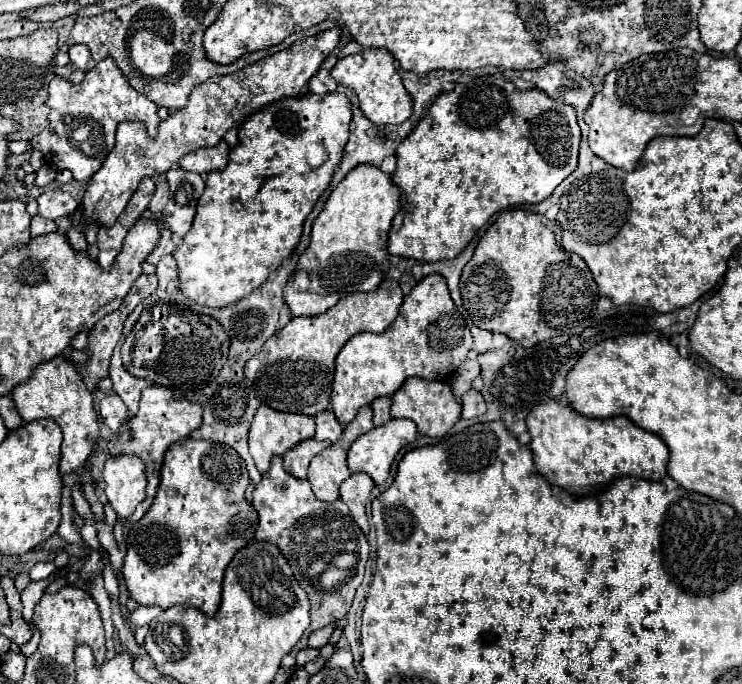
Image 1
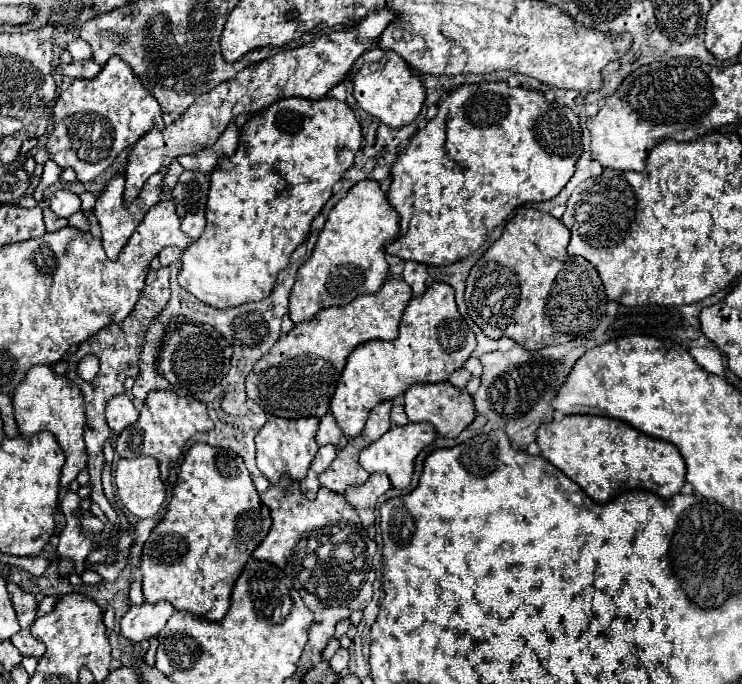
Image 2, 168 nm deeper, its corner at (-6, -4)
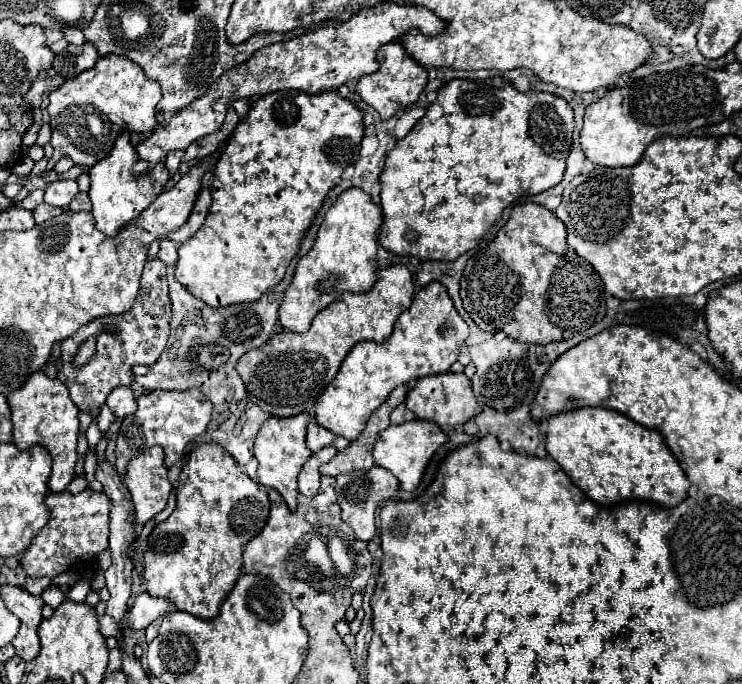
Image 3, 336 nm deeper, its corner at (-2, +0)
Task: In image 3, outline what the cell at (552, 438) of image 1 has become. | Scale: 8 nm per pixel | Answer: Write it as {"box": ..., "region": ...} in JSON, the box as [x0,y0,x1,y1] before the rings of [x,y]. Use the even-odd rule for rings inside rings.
{"box":[546,408,690,508],"region":[[[580,408],[552,416],[546,430],[546,450],[562,466],[572,484],[602,506],[648,500],[662,508],[674,508],[688,496],[690,482],[662,442],[662,434],[614,410]]]}

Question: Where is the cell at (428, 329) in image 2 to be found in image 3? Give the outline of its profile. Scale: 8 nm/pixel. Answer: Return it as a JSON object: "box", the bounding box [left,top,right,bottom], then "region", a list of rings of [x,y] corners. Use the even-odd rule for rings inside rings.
{"box":[314,282,468,440],"region":[[[438,282],[426,284],[416,292],[410,308],[400,314],[386,342],[360,342],[348,352],[340,372],[314,404],[316,422],[338,436],[354,440],[364,430],[370,414],[384,404],[396,386],[430,374],[448,372],[466,338],[468,324],[456,312],[446,288]]]}

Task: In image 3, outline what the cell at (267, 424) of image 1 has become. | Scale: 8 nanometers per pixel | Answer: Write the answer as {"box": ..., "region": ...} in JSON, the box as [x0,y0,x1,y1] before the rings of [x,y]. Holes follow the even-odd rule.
{"box":[254,414,312,510],"region":[[[298,414],[292,418],[268,418],[254,444],[254,456],[258,458],[258,482],[266,488],[274,488],[282,494],[288,508],[296,510],[296,498],[298,498],[298,484],[296,478],[310,458],[310,450],[306,448],[306,426],[312,420],[310,414]]]}

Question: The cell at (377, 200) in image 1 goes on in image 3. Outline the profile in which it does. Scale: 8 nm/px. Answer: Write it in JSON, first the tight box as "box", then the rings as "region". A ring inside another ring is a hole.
{"box":[280,188,382,332],"region":[[[360,188],[344,190],[328,208],[318,230],[312,250],[300,258],[294,280],[284,292],[280,304],[280,322],[290,332],[306,332],[312,318],[332,304],[344,292],[366,292],[376,282],[378,262],[376,232],[382,224],[382,212],[370,202],[370,196]]]}

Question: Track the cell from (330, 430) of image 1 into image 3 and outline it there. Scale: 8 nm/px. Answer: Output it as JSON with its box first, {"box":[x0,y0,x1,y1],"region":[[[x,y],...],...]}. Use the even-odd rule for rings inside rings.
{"box":[306,420,340,452],"region":[[[312,420],[312,422],[308,424],[306,446],[308,446],[312,452],[320,452],[320,450],[326,448],[326,446],[336,446],[336,448],[338,448],[338,442],[340,442],[340,438],[338,438],[336,434],[328,432],[326,428],[318,426],[316,420]]]}

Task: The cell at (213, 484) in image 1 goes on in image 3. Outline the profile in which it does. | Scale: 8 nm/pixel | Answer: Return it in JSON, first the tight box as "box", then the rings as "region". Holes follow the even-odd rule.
{"box":[144,444,270,620],"region":[[[194,444],[178,478],[178,506],[148,538],[148,550],[144,552],[144,580],[148,594],[168,598],[178,610],[194,614],[196,618],[210,620],[218,616],[222,600],[242,572],[242,548],[264,528],[268,512],[270,500],[266,488],[244,474],[228,452],[216,444]]]}

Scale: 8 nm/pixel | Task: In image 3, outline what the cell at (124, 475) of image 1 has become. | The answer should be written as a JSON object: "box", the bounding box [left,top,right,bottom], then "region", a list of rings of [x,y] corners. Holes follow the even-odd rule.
{"box":[126,446,172,524],"region":[[[152,446],[150,450],[130,460],[126,472],[126,486],[132,494],[136,518],[140,524],[146,524],[150,518],[166,508],[172,484],[168,480],[164,450],[160,446]]]}

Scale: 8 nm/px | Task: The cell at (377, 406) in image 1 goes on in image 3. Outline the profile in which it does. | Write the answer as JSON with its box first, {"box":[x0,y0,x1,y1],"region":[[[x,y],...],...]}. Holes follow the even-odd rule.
{"box":[392,404,416,424],"region":[[[400,404],[398,408],[394,408],[394,412],[392,412],[392,424],[404,424],[408,420],[416,420],[416,414],[410,412],[406,408],[406,404]]]}

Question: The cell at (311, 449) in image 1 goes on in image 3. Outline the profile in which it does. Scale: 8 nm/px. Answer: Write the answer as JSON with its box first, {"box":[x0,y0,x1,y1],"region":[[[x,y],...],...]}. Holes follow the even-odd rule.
{"box":[298,446,336,496],"region":[[[326,446],[324,452],[316,452],[310,456],[310,460],[304,464],[300,476],[298,476],[298,488],[300,494],[304,496],[314,496],[320,488],[320,472],[318,468],[326,462],[330,462],[336,456],[336,448],[334,446]]]}

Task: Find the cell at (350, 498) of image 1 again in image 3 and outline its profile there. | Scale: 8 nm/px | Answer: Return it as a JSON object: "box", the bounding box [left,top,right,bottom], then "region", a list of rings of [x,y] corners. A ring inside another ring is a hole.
{"box":[336,466,400,540],"region":[[[372,466],[370,470],[356,470],[356,472],[346,472],[336,476],[336,494],[338,494],[338,504],[342,508],[342,520],[352,526],[354,536],[358,540],[372,540],[376,534],[374,526],[374,514],[376,508],[394,498],[400,490],[400,482],[382,466]]]}

